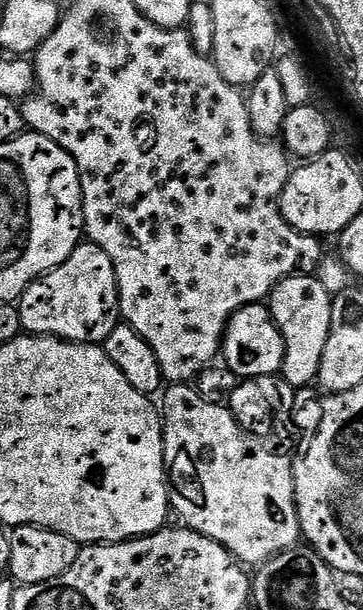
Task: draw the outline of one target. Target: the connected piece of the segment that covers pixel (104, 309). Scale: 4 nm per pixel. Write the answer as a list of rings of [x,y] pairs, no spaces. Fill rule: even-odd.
[[[81,243],[57,269],[51,269],[37,281],[32,282],[24,293],[19,294],[20,328],[25,334],[41,337],[58,337],[61,341],[75,341],[78,345],[100,345],[108,338],[110,331],[118,324],[120,296],[114,275],[114,263],[102,247]]]

